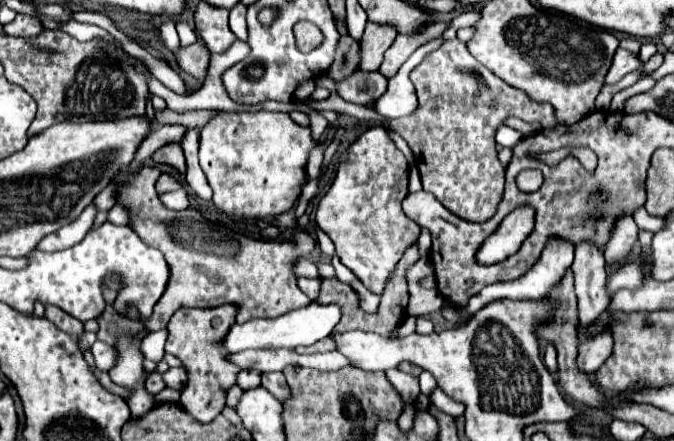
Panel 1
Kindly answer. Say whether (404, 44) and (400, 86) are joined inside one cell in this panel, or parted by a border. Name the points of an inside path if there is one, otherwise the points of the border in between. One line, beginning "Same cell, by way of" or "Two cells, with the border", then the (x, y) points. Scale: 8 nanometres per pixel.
Two cells, with the border (389, 78), (396, 75), (398, 69), (419, 47), (439, 37)

